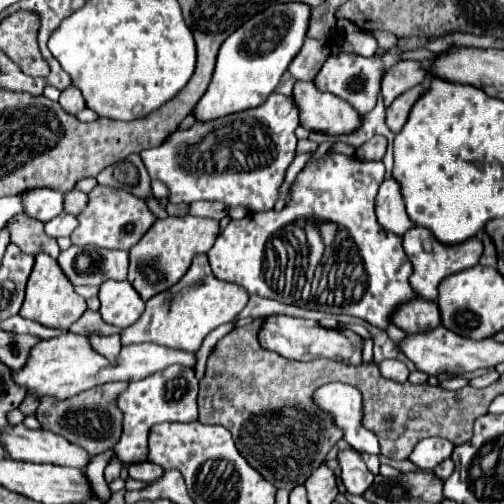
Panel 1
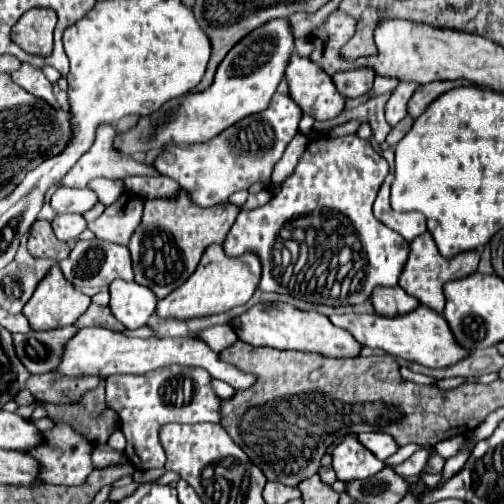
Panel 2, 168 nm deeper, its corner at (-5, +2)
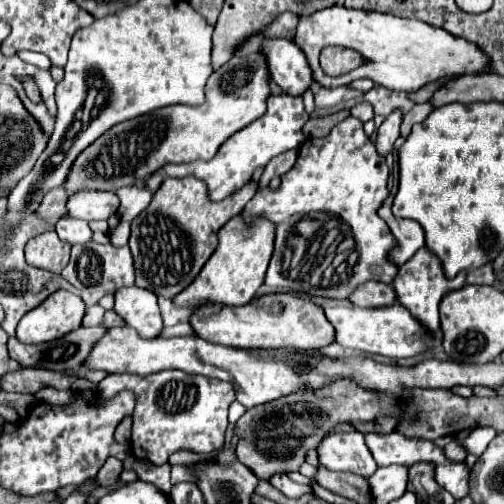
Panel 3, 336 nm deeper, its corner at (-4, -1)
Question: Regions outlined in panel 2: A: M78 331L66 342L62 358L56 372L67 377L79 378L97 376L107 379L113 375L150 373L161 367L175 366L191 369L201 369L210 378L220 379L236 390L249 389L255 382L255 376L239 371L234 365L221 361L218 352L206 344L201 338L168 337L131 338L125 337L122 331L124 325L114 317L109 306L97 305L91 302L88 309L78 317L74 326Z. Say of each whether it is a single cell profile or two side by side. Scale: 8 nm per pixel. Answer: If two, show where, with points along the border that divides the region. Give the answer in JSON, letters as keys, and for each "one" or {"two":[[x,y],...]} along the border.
{"A":{"two":[[78,330],[85,326],[97,325],[120,332]]}}

